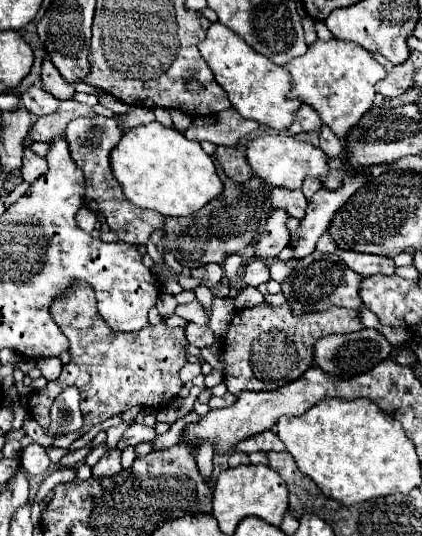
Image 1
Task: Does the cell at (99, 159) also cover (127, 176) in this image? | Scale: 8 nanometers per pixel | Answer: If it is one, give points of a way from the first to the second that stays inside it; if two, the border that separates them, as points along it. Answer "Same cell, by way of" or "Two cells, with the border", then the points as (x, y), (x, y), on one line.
Two cells, with the border (124, 132), (117, 146), (111, 151), (110, 160), (113, 177), (123, 188), (124, 194), (133, 205), (158, 211), (166, 218)

